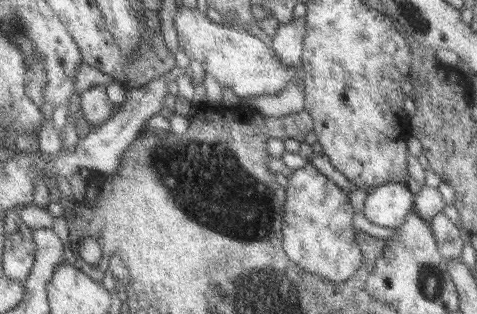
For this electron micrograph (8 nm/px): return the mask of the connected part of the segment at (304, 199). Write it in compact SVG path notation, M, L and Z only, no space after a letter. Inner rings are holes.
M308 162L287 177L284 217L281 229L282 251L290 262L304 272L323 280L342 283L361 265L353 228L353 209L349 198Z

